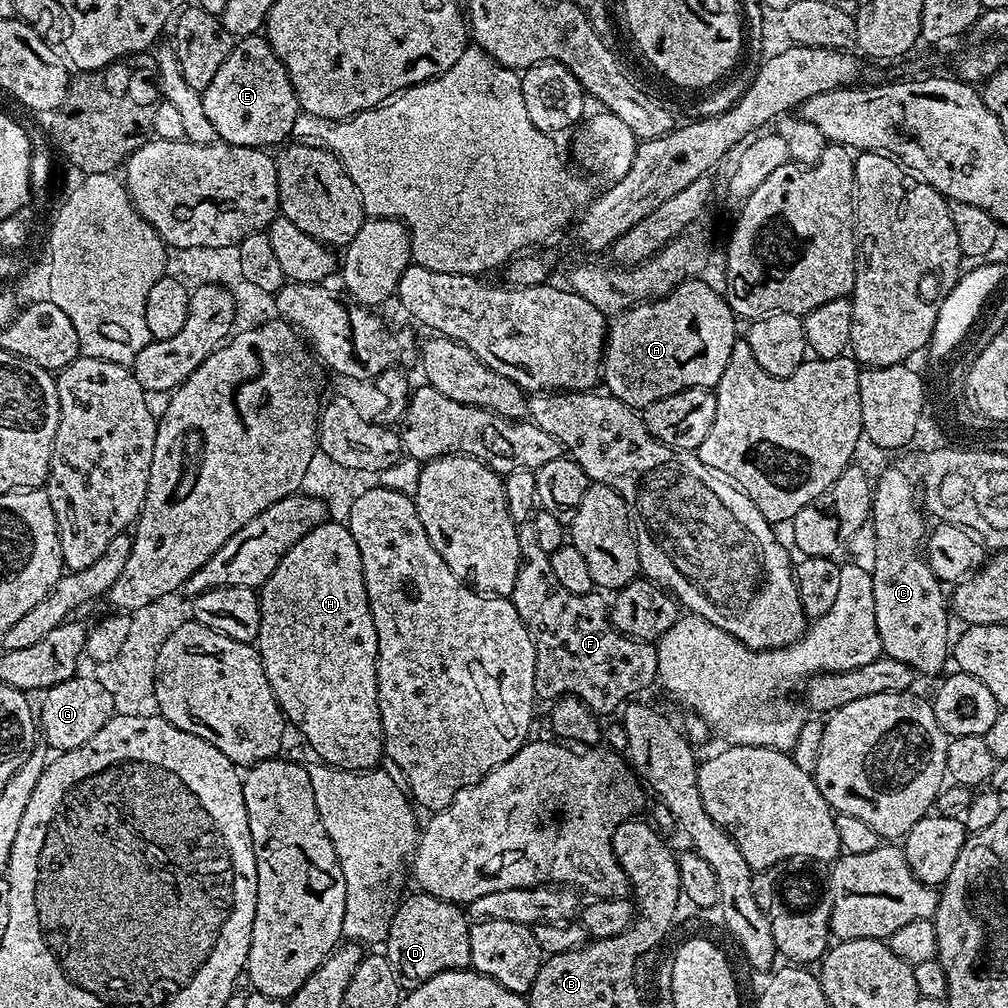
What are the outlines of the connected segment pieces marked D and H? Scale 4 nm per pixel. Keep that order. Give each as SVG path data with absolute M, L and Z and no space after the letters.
M417 891L415 895L406 897L404 901L401 899L395 905L386 929L388 945L382 948L382 952L396 971L396 979L423 982L440 972L467 969L472 959L468 933L470 921L465 909L451 900L439 900L427 892Z
M321 522L300 537L263 577L258 588L258 623L254 647L260 653L262 670L266 674L266 682L270 682L270 690L274 698L280 703L280 711L284 713L287 723L292 724L304 735L310 751L316 755L315 759L331 768L340 768L344 772L367 772L375 769L382 760L384 740L380 737L380 712L376 708L376 631L368 606L368 595L364 585L364 571L360 561L360 551L350 534L350 530L343 523L328 524Z

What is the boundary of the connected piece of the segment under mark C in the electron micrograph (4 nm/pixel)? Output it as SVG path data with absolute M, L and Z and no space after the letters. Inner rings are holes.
M886 469L880 481L875 481L872 493L870 523L877 548L871 572L874 618L885 657L905 663L913 673L939 677L945 671L944 663L950 660L948 612L944 609L941 581L928 569L925 557L916 556L916 547L921 547L926 536L926 516L914 497L913 483L901 469L900 472Z

